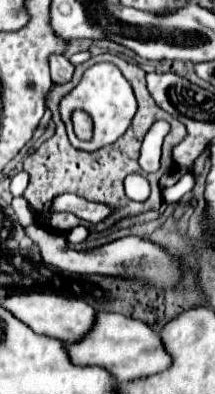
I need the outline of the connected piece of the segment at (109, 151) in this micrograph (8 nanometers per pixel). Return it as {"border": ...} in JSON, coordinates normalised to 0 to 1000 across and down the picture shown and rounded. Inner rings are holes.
{"border":[[[465,137],[465,142],[437,142],[437,147],[419,147],[409,157],[372,162],[372,168],[353,173],[353,198],[344,198],[335,208],[316,208],[316,213],[298,213],[298,218],[260,218],[242,234],[223,234],[223,244],[214,244],[214,269],[223,269],[233,284],[242,284],[242,305],[251,305],[251,315],[260,315],[260,335],[251,335],[242,350],[205,355],[195,371],[112,406],[112,431],[140,442],[140,467],[130,467],[121,487],[112,487],[112,503],[121,503],[130,518],[158,528],[158,538],[167,538],[167,563],[177,563],[177,569],[223,574],[223,579],[251,579],[251,584],[279,584],[279,589],[316,589],[316,584],[335,584],[335,579],[363,574],[363,569],[395,569],[419,579],[447,579],[447,589],[479,589],[530,574],[563,553],[642,548],[642,543],[698,538],[698,533],[735,533],[735,528],[753,523],[753,487],[744,487],[744,477],[735,477],[735,457],[744,457],[744,447],[753,447],[772,431],[809,426],[800,378],[865,345],[865,322],[833,305],[819,305],[819,299],[800,299],[791,289],[772,289],[763,279],[735,279],[735,269],[716,269],[716,254],[698,249],[698,239],[688,239],[688,228],[679,228],[679,203],[670,203],[670,193],[679,193],[679,183],[670,183],[651,168],[605,162],[605,157],[586,157],[577,147],[530,142],[530,137]],[[456,157],[530,157],[530,162],[567,178],[577,198],[605,208],[605,218],[614,218],[614,228],[623,228],[623,239],[633,239],[642,284],[633,284],[605,325],[595,325],[595,330],[577,335],[577,345],[558,345],[530,365],[484,371],[484,376],[465,376],[465,381],[447,381],[447,386],[391,386],[391,381],[353,381],[353,376],[316,360],[307,330],[298,330],[298,310],[279,305],[270,264],[279,264],[279,254],[363,213],[363,193],[400,178],[400,168],[428,168],[428,162],[456,162]],[[753,299],[791,310],[795,327],[758,363],[744,431],[735,431],[726,442],[679,442],[679,457],[698,462],[698,477],[707,477],[698,503],[688,503],[679,513],[623,513],[623,508],[605,508],[605,503],[577,492],[577,467],[567,467],[567,462],[577,462],[577,452],[586,452],[595,442],[660,442],[660,431],[651,431],[651,421],[642,421],[651,365],[660,365],[688,325],[698,325],[726,305],[753,305]],[[298,487],[363,492],[363,497],[381,497],[428,513],[558,518],[558,528],[549,528],[540,543],[516,543],[484,563],[456,569],[381,563],[381,558],[363,558],[344,543],[326,541],[223,538],[233,523],[242,523],[242,508],[251,508],[260,497],[298,492]]]}

